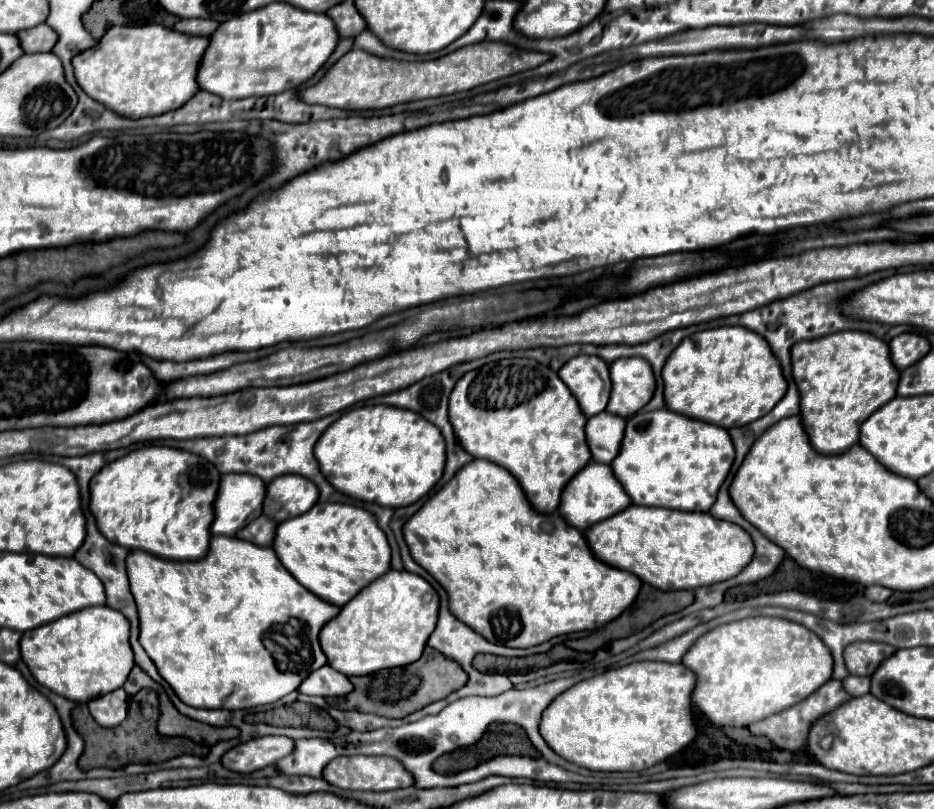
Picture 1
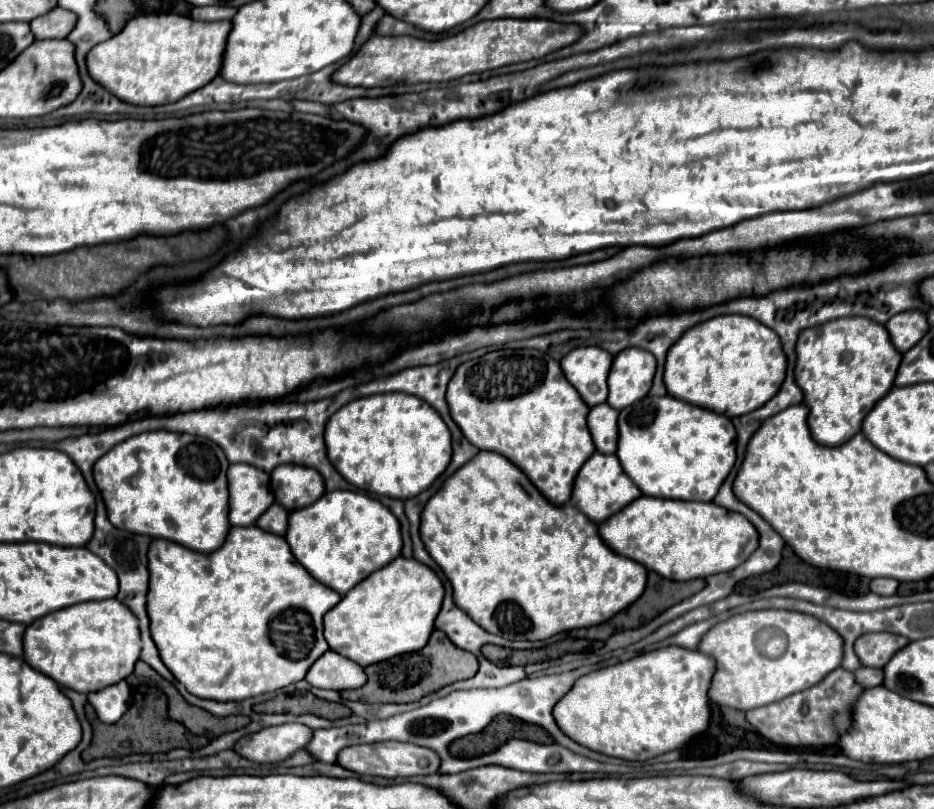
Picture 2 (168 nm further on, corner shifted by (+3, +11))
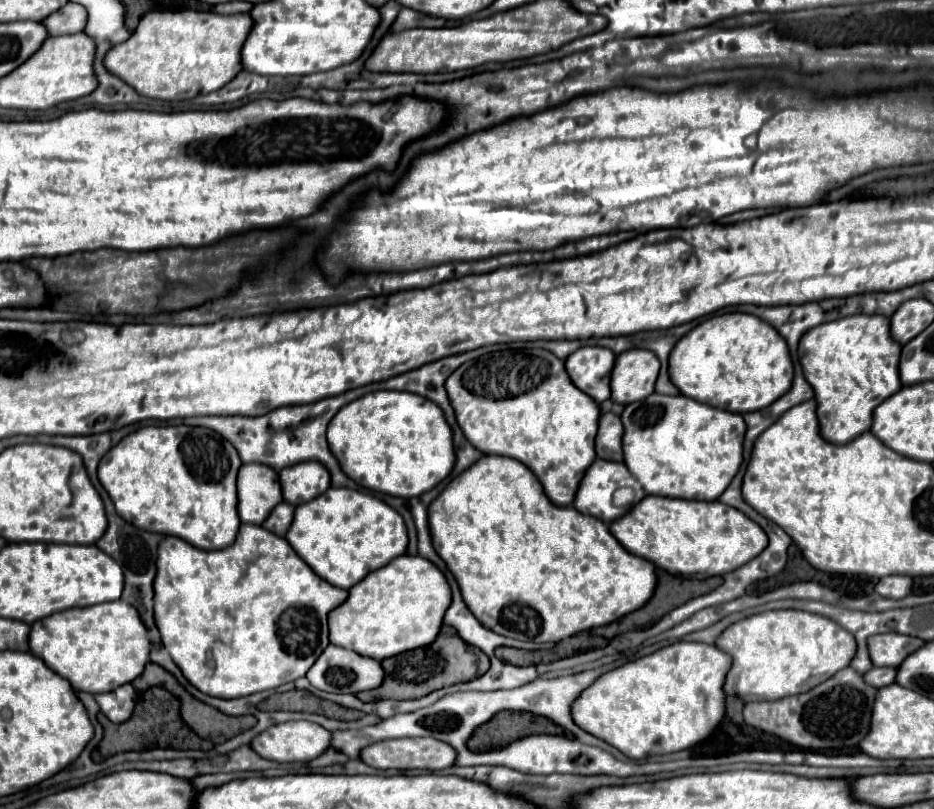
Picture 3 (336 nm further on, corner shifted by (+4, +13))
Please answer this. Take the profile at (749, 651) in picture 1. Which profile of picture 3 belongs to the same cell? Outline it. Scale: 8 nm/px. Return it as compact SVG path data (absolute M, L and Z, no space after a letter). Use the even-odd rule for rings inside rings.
M788 609L788 611L766 611L766 613L760 613L760 615L746 617L746 619L742 619L742 621L738 621L738 623L730 625L730 627L718 637L716 647L722 649L722 651L726 651L726 653L734 659L734 665L732 665L730 673L726 675L724 691L726 691L726 695L736 695L736 697L740 697L742 701L774 701L774 699L782 699L782 697L788 697L788 695L806 693L806 691L814 689L818 683L824 683L826 679L830 679L830 677L832 677L834 673L838 673L840 669L848 667L850 661L852 661L854 655L856 655L856 639L854 639L854 635L852 635L850 631L842 629L836 621L830 621L828 617L820 617L820 615L816 615L816 613L806 613L806 611L792 611L792 609Z

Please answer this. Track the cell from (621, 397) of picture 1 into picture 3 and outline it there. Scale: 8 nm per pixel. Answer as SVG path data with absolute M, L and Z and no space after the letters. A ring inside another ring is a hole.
M630 349L618 355L612 371L612 401L628 405L654 393L660 371L658 357L648 349Z

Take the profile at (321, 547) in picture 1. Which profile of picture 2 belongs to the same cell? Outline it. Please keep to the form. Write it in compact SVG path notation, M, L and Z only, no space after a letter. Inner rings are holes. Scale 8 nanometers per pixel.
M327 491L315 503L291 511L285 539L295 559L323 585L345 595L359 581L401 553L399 523L393 513L365 493Z

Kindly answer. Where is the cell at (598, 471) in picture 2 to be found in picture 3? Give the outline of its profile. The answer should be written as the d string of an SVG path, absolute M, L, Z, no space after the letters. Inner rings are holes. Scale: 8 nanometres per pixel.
M596 459L580 483L574 507L584 515L592 515L596 519L602 519L604 523L612 523L626 513L624 507L616 507L612 503L612 493L620 487L632 487L638 501L646 497L646 491L634 479L628 467L624 467L624 463Z

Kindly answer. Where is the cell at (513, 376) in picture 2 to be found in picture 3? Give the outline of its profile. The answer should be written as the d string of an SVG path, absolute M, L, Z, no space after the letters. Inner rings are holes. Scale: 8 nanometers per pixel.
M506 349L482 355L458 367L446 381L446 391L466 439L484 455L504 455L524 463L544 485L554 505L572 505L586 469L596 461L594 439L600 407L570 381L564 361L544 349Z

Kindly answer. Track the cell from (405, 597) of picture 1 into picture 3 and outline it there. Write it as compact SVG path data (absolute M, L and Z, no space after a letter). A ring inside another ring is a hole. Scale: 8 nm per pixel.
M400 555L386 567L372 571L362 583L354 585L350 597L330 611L330 643L382 661L430 645L440 633L450 603L450 585L434 563L420 555Z

